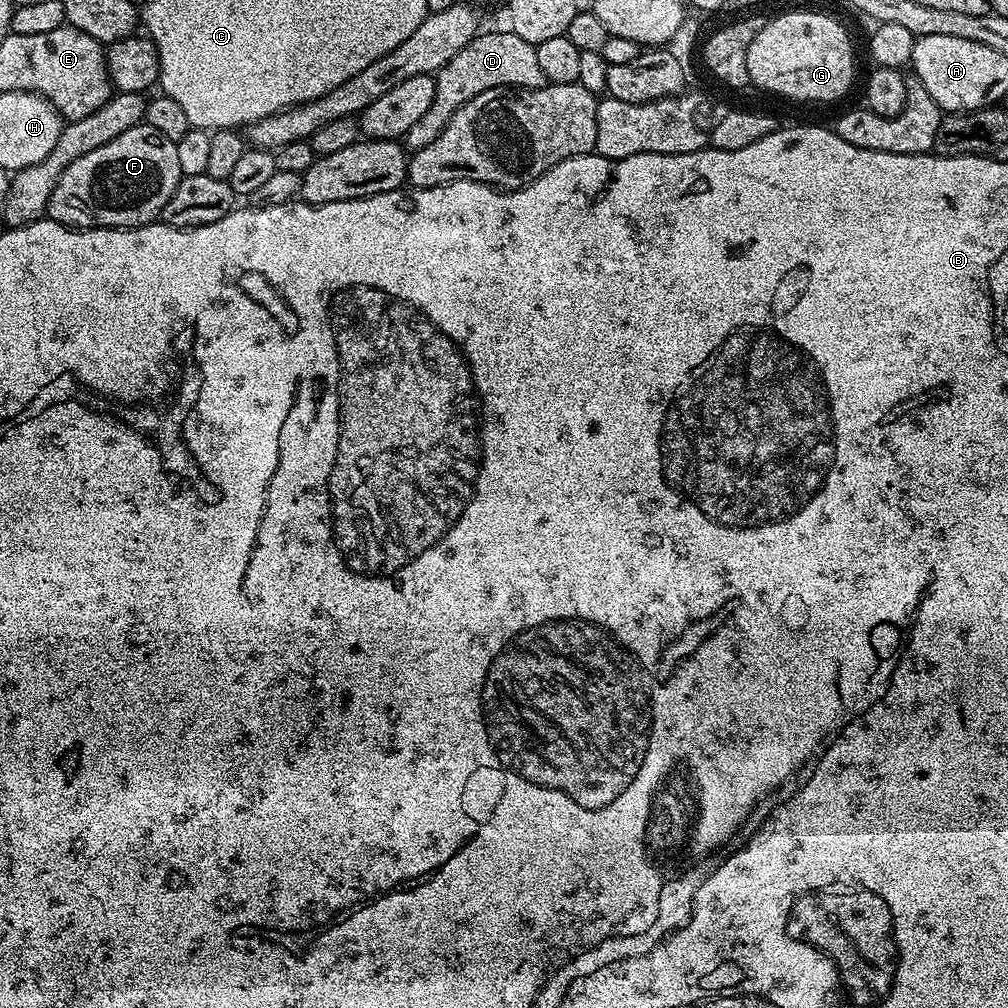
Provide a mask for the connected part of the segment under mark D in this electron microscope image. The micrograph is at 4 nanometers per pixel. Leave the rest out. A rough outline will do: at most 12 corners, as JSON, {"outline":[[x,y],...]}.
{"outline":[[481,31],[435,73],[430,110],[402,137],[430,146],[486,90],[542,88],[536,45]]}

